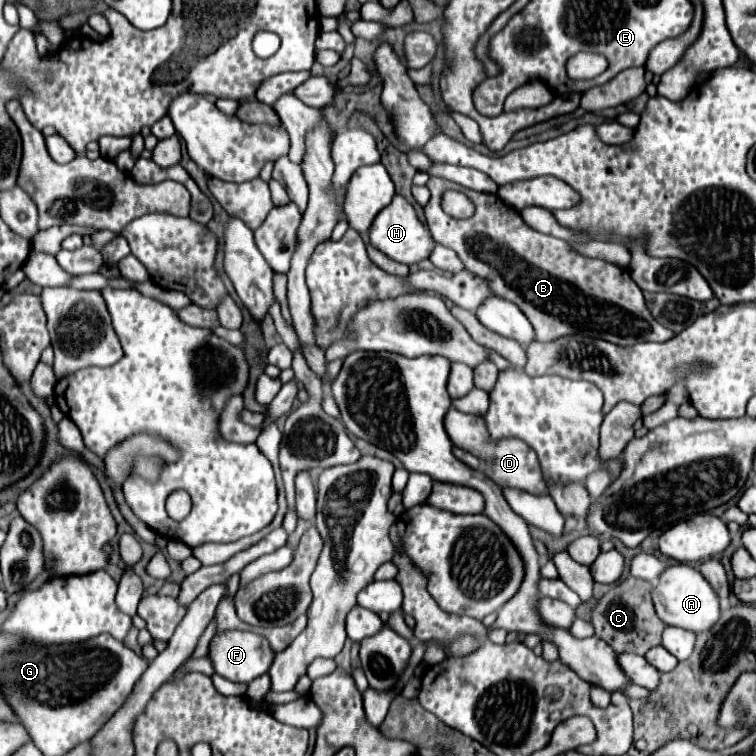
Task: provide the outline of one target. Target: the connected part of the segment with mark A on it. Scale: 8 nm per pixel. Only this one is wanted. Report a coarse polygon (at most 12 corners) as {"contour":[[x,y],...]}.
{"contour":[[688,564],[652,592],[658,618],[698,634],[720,620],[718,594]]}

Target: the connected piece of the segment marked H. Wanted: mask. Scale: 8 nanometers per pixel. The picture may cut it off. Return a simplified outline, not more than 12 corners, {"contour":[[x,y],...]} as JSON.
{"contour":[[402,196],[378,212],[370,244],[408,266],[436,246]]}

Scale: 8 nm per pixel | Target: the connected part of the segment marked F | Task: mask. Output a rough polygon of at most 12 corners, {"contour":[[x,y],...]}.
{"contour":[[252,632],[210,642],[216,674],[250,684],[268,672],[274,652]]}

